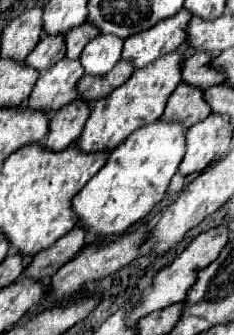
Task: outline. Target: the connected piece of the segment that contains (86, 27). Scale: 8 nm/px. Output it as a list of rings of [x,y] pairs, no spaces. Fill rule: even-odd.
[[[83,23],[75,29],[71,29],[65,37],[65,45],[67,45],[67,59],[79,59],[83,47],[95,39],[99,35],[99,29],[91,23]]]

